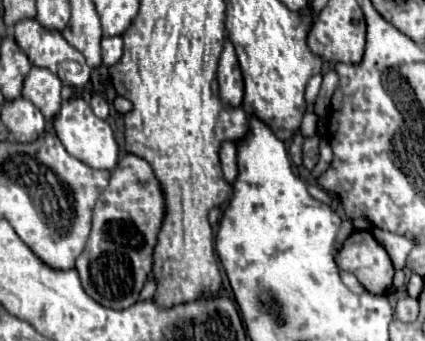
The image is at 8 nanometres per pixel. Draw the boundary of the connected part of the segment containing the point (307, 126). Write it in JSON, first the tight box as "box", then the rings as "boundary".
{"box":[300,112,316,138],"boundary":[[[306,112],[304,114],[304,120],[302,120],[302,126],[300,126],[300,132],[302,132],[302,136],[304,138],[310,138],[310,136],[314,136],[314,132],[316,132],[316,114],[314,112]]]}

